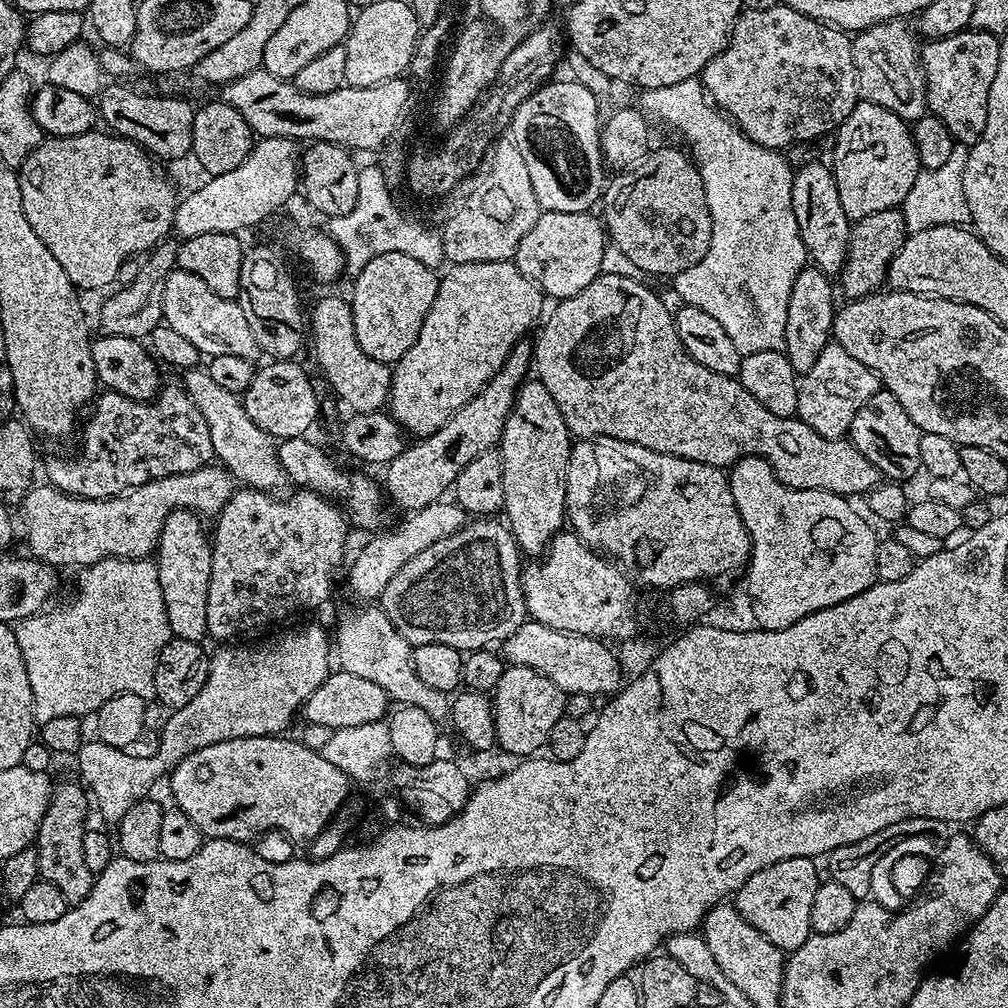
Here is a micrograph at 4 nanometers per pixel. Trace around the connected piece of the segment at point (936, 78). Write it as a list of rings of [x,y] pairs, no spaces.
[[[965,30],[923,45],[928,112],[944,123],[957,144],[974,145],[982,138],[982,130],[986,130],[990,86],[994,83],[994,74],[998,74],[999,57],[1000,42],[995,32]]]

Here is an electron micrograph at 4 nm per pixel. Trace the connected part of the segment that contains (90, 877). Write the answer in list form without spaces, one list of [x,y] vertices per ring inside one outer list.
[[[57,783],[53,787],[48,809],[42,818],[34,841],[38,854],[40,879],[58,886],[58,890],[62,890],[62,896],[68,900],[69,905],[82,902],[90,894],[96,881],[96,876],[90,870],[90,866],[86,866],[86,854],[82,850],[82,838],[86,831],[84,823],[88,820],[90,796],[83,783],[75,783]]]

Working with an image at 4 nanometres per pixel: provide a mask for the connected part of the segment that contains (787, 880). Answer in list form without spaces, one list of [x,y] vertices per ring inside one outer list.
[[[795,856],[766,870],[758,870],[734,893],[734,906],[740,911],[740,917],[754,930],[758,930],[767,940],[774,942],[780,951],[790,954],[802,946],[813,935],[810,926],[810,906],[814,903],[814,890],[822,882],[822,876],[816,873],[817,861],[810,856]]]

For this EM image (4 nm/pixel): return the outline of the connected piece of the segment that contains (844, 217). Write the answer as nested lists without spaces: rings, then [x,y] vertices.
[[[812,160],[795,169],[792,178],[792,205],[794,218],[798,218],[798,230],[802,234],[807,259],[821,268],[830,278],[839,277],[844,271],[852,224],[846,210],[842,210],[842,198],[838,198],[838,186],[827,163]]]

